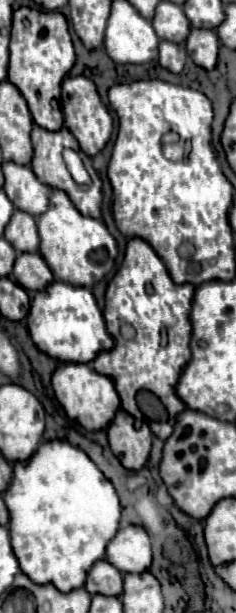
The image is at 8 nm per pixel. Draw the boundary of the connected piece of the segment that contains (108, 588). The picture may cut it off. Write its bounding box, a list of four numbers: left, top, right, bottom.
[85,560,123,596]

